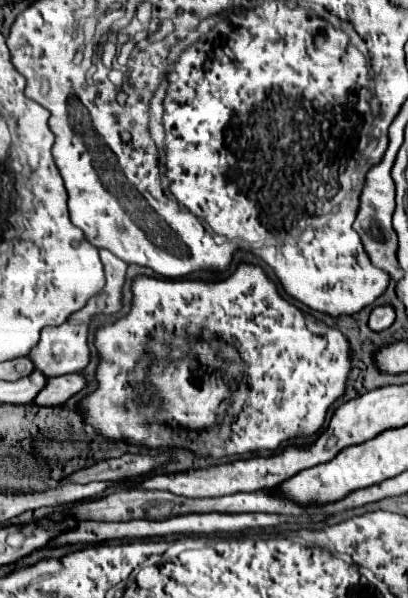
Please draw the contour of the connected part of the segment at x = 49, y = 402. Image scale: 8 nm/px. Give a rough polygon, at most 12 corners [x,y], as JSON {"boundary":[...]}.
{"boundary":[[77,373],[51,377],[33,399],[43,407],[63,405],[83,387]]}

